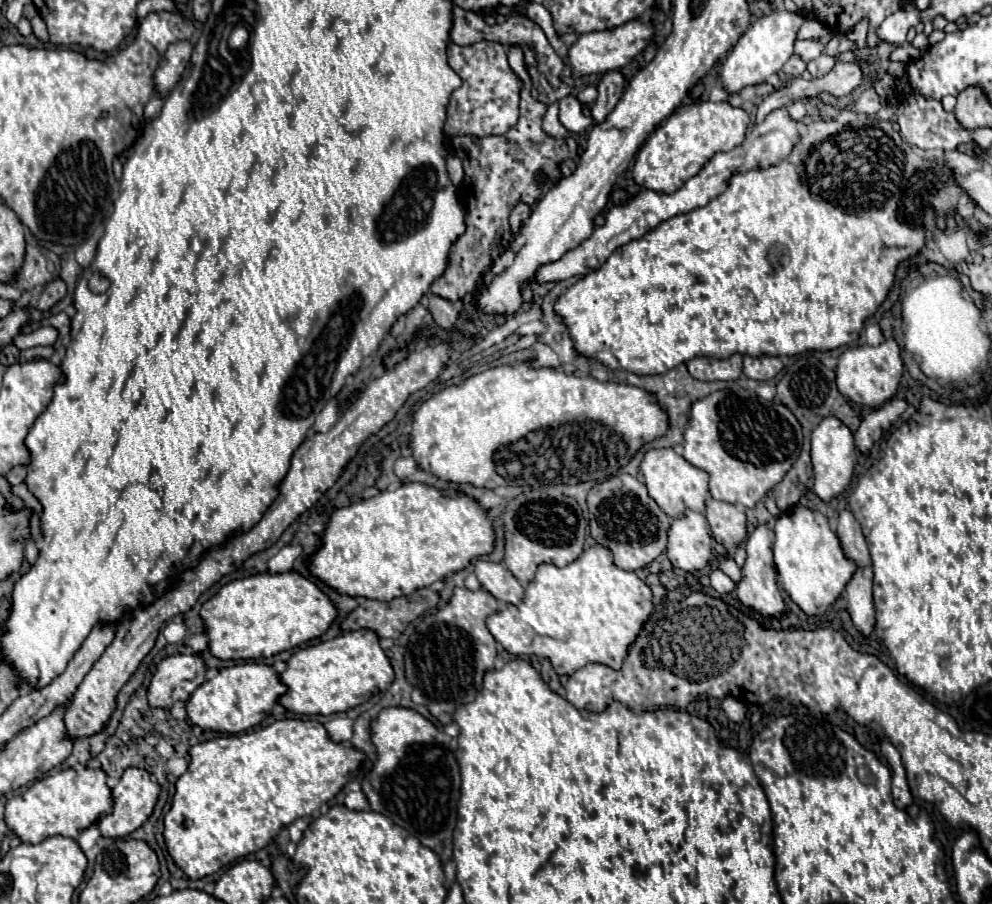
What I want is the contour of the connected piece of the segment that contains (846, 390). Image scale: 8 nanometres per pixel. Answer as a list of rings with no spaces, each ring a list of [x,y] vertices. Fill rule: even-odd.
[[[888,339],[878,347],[862,345],[862,347],[844,351],[838,359],[836,383],[838,383],[838,391],[842,391],[846,399],[868,409],[878,409],[882,407],[882,403],[890,401],[896,395],[902,379],[902,371],[904,371],[904,365],[900,357],[900,347],[894,339]]]

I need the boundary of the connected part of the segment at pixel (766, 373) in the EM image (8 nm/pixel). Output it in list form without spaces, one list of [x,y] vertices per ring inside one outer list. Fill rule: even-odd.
[[[744,357],[744,375],[750,379],[774,379],[782,371],[780,357]]]

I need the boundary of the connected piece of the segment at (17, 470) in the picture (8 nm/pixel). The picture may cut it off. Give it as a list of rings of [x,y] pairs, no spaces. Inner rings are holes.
[[[16,466],[5,476],[10,485],[18,485],[24,482],[27,474],[25,466]]]

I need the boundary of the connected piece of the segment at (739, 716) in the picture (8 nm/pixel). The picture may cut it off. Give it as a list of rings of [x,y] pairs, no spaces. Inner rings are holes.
[[[732,695],[724,697],[722,709],[724,709],[724,713],[726,713],[726,717],[728,717],[730,721],[734,721],[734,723],[744,723],[744,721],[746,721],[746,713],[748,713],[746,703],[734,699]]]

